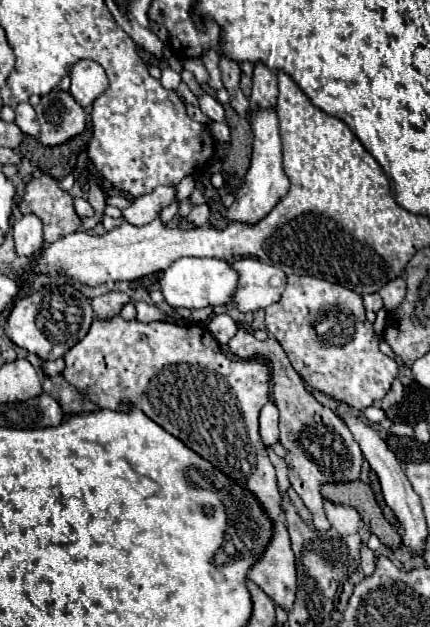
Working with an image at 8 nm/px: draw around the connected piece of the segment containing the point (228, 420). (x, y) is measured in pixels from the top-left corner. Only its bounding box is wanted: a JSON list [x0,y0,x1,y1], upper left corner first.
[62,315,296,611]

